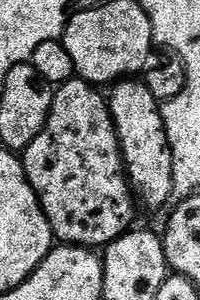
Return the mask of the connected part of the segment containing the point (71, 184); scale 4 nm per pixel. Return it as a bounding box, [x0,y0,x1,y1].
[21,77,137,248]

